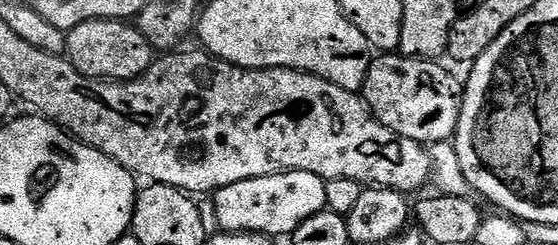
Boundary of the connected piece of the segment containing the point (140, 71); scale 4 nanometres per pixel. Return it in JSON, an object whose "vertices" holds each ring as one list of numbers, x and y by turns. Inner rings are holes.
{"vertices":[[91,21,82,23,78,27,67,30,68,48,66,50,67,60,79,73,87,77,99,77,101,81,133,81,140,77,152,66,154,50,148,44,148,40,140,34,135,24,126,21]]}

